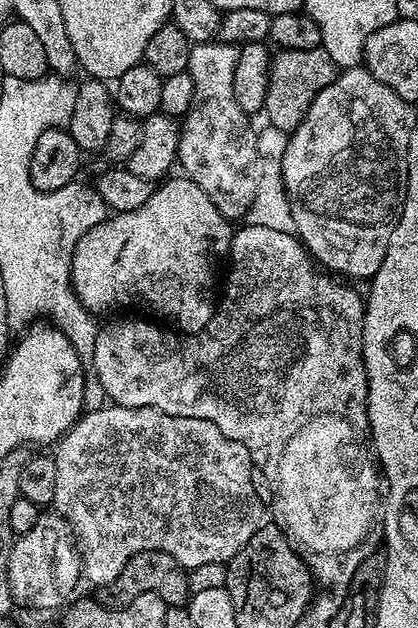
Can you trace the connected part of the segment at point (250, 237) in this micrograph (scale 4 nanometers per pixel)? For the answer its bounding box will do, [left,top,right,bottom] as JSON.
[91,223,369,466]

